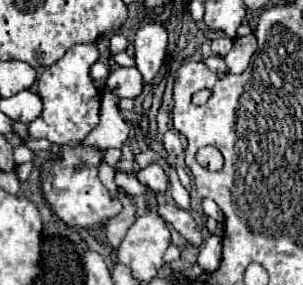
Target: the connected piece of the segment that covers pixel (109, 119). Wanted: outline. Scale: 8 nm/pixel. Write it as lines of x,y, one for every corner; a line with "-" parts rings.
105,88
101,96
101,120
97,128
87,136
87,142
91,146
103,146
103,148
123,148
123,144
129,138
129,124
121,116
119,102
121,98
115,94
115,90

